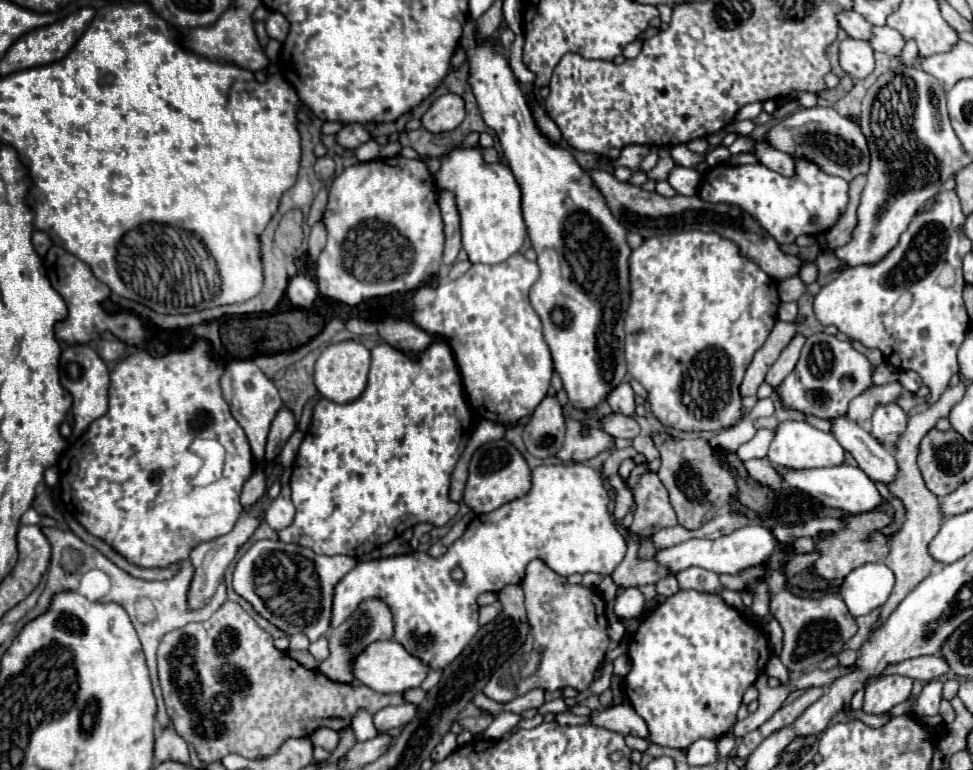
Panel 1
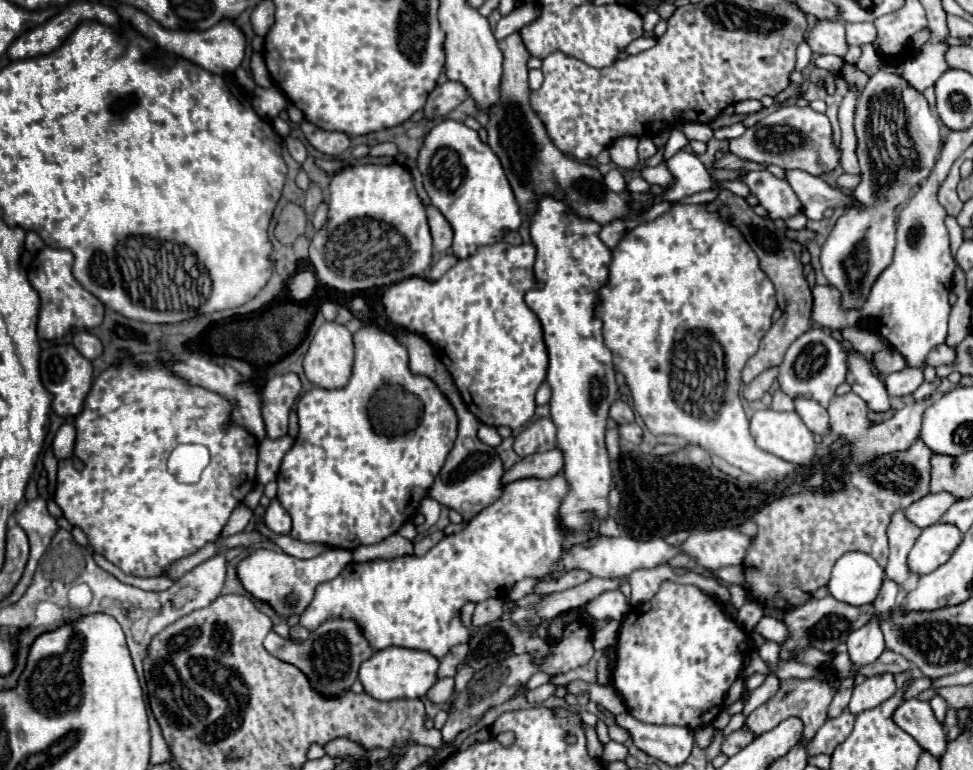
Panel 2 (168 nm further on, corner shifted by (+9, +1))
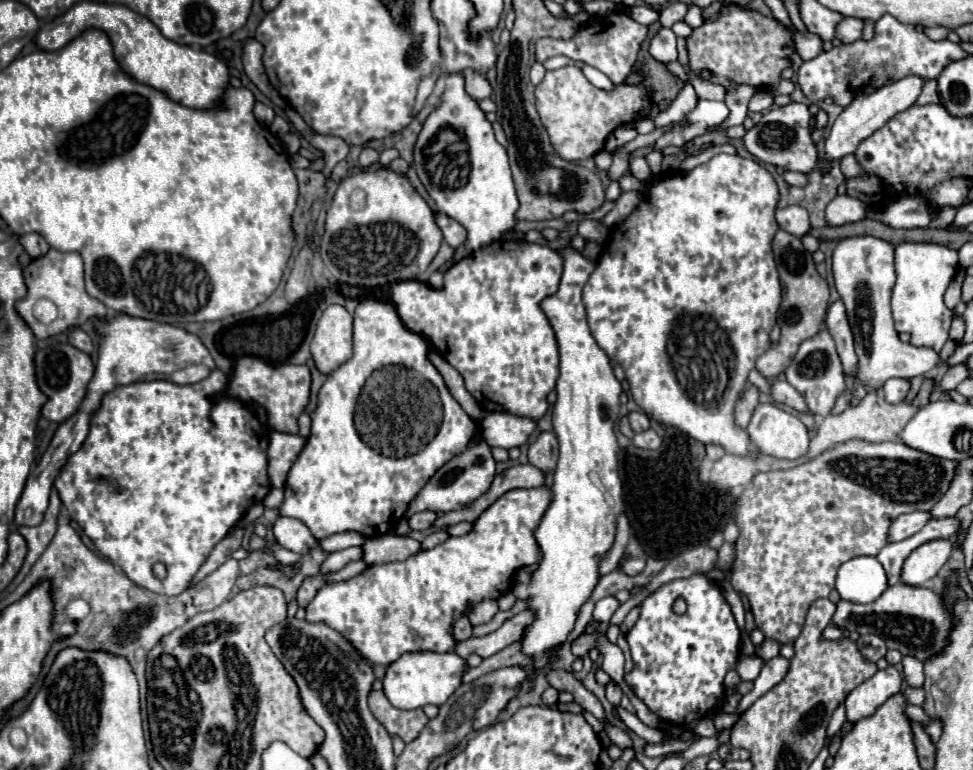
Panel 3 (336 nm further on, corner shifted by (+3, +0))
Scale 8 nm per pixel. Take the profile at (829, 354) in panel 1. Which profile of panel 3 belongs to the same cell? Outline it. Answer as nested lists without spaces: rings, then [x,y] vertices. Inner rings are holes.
[[[822,329],[820,333],[816,333],[814,337],[806,339],[800,345],[794,361],[786,369],[786,381],[804,395],[804,399],[808,401],[808,407],[814,415],[826,417],[830,413],[836,397],[846,389],[846,381],[844,381],[844,371],[842,371],[838,353],[836,353],[834,339],[826,329]]]

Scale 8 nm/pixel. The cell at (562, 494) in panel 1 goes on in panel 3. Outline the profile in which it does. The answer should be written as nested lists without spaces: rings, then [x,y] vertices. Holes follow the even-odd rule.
[[[536,487],[536,489],[512,489],[508,493],[504,493],[500,499],[496,499],[476,521],[474,521],[474,527],[470,533],[462,535],[462,537],[448,537],[442,545],[430,549],[430,551],[420,551],[412,557],[408,557],[406,561],[402,563],[384,563],[384,565],[370,565],[366,567],[360,575],[348,579],[348,581],[340,581],[340,583],[326,583],[318,593],[316,597],[308,603],[306,607],[306,619],[310,623],[326,623],[330,625],[332,629],[344,633],[344,637],[348,637],[348,641],[372,663],[380,663],[380,665],[390,665],[392,661],[396,661],[396,657],[400,657],[402,653],[408,653],[408,651],[436,651],[436,653],[448,653],[456,647],[456,639],[454,639],[454,633],[452,633],[452,625],[454,621],[458,619],[458,615],[462,615],[464,611],[472,609],[474,605],[478,605],[480,601],[486,601],[486,599],[498,599],[502,597],[504,593],[508,593],[512,589],[512,577],[514,573],[520,569],[520,567],[526,567],[526,565],[534,565],[538,561],[542,561],[542,551],[540,551],[540,545],[536,541],[536,529],[546,513],[546,509],[550,507],[552,503],[552,491],[548,487]]]

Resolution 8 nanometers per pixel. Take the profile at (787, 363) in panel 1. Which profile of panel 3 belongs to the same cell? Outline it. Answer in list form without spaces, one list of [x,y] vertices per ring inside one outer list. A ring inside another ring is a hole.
[[[752,385],[750,389],[744,391],[744,395],[740,397],[740,401],[736,403],[736,423],[738,423],[740,427],[746,427],[746,425],[748,425],[748,421],[750,421],[754,409],[758,407],[758,395],[760,395],[758,387]]]

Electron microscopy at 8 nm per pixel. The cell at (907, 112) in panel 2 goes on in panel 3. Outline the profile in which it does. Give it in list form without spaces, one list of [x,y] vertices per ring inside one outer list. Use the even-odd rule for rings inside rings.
[[[872,235],[840,239],[832,253],[832,275],[840,299],[846,305],[848,321],[854,333],[856,355],[860,357],[860,381],[854,381],[852,401],[858,401],[868,391],[880,389],[892,377],[912,379],[924,375],[938,365],[938,353],[928,347],[902,343],[894,329],[890,313],[890,289],[894,277],[894,245]]]

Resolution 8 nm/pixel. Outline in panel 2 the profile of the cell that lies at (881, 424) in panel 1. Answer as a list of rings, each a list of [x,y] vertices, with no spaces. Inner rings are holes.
[[[848,340],[840,342],[842,350],[848,358],[848,374],[846,382],[852,386],[852,392],[858,394],[868,402],[868,408],[874,412],[884,412],[890,408],[890,398],[886,394],[886,388],[878,376],[872,374],[872,368],[864,354],[852,348]]]

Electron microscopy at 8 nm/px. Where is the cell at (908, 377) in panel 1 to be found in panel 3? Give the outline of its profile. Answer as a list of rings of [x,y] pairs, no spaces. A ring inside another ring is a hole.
[[[900,377],[888,379],[884,383],[884,387],[882,387],[884,397],[886,397],[888,403],[902,403],[906,399],[908,389],[910,389],[910,381],[908,379],[900,379]]]

